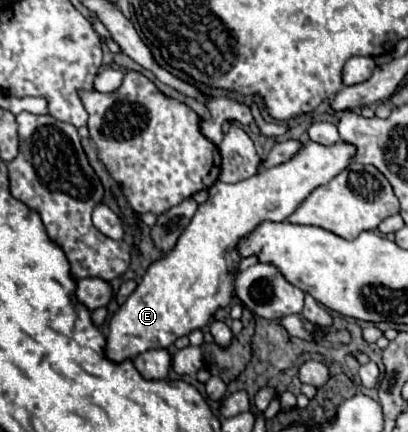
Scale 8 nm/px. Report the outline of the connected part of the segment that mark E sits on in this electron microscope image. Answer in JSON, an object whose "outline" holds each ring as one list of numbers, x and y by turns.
{"outline":[[307,141,289,161,277,167,261,169,257,175,233,185,213,183,207,203,199,205,177,245,147,269,137,289,111,317,105,357,123,363,149,349,167,349,179,337,207,325,215,311,229,305,233,297,235,273,241,261,235,251,237,241,261,221,285,221,315,187,339,175,355,153,357,149,345,141,329,147]]}

